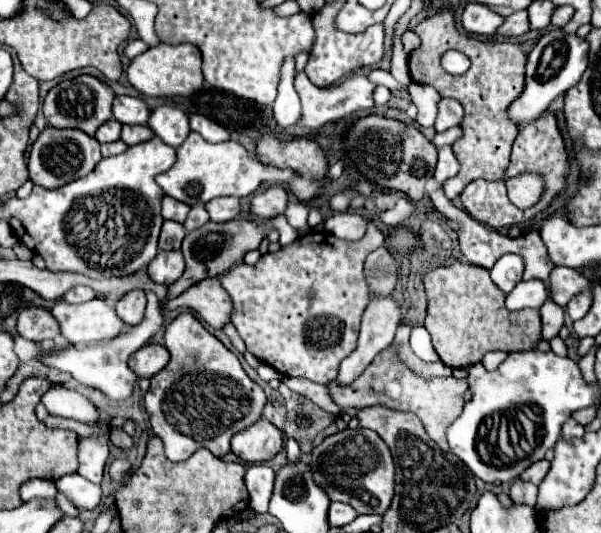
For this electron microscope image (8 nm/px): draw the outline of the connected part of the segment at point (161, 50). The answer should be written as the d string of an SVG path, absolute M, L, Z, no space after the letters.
M158 44L148 48L144 54L136 56L126 76L130 84L146 96L192 96L202 90L204 78L202 74L202 54L192 44Z

